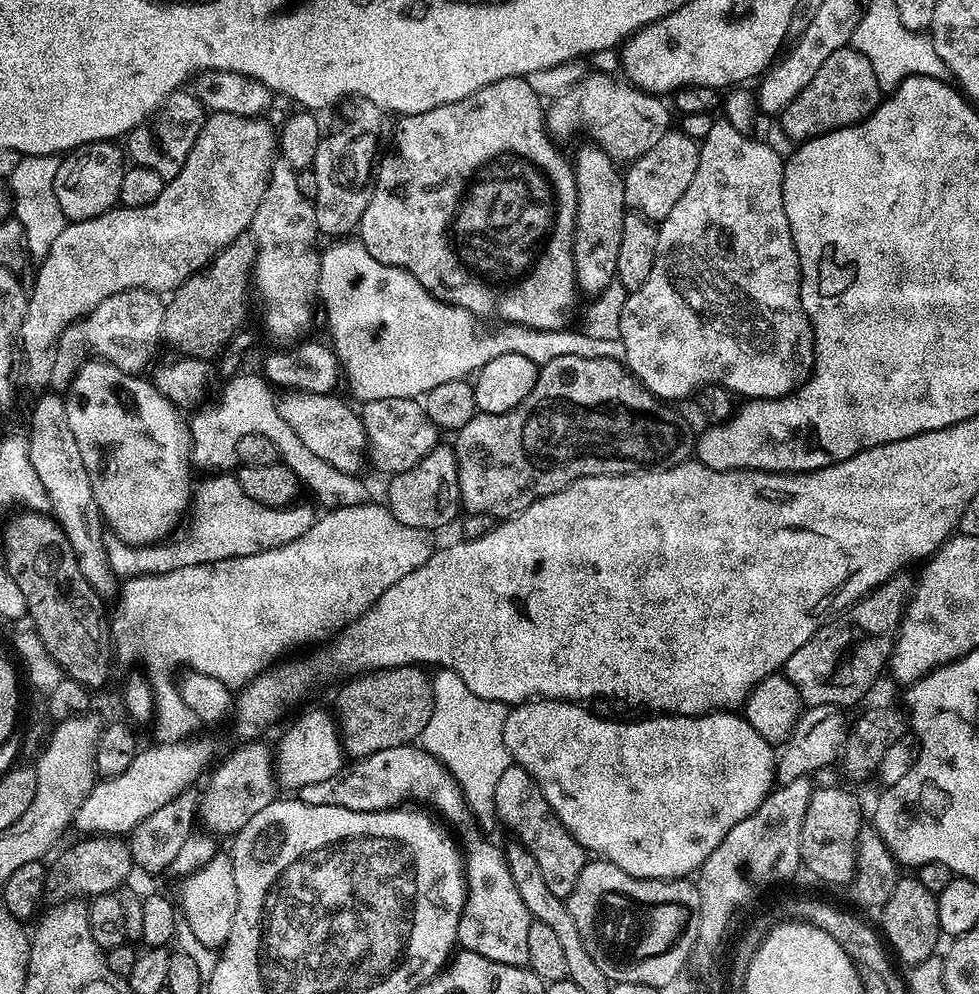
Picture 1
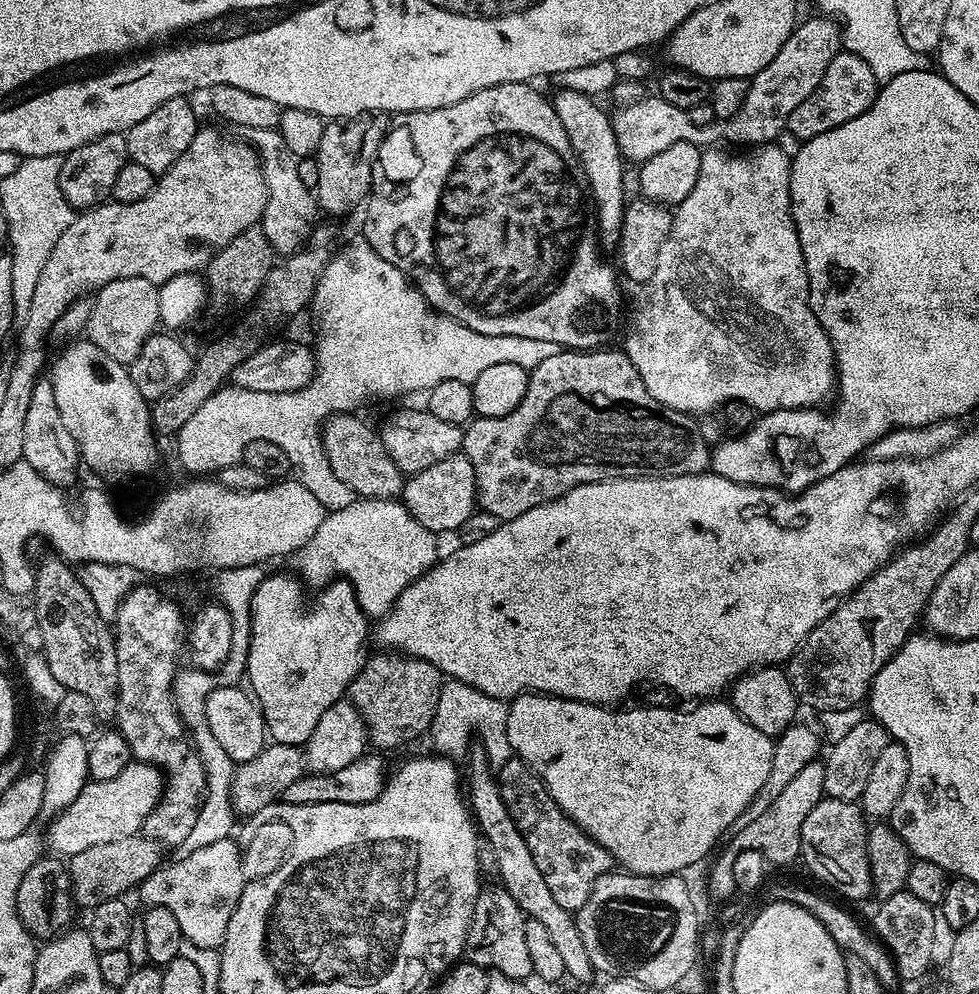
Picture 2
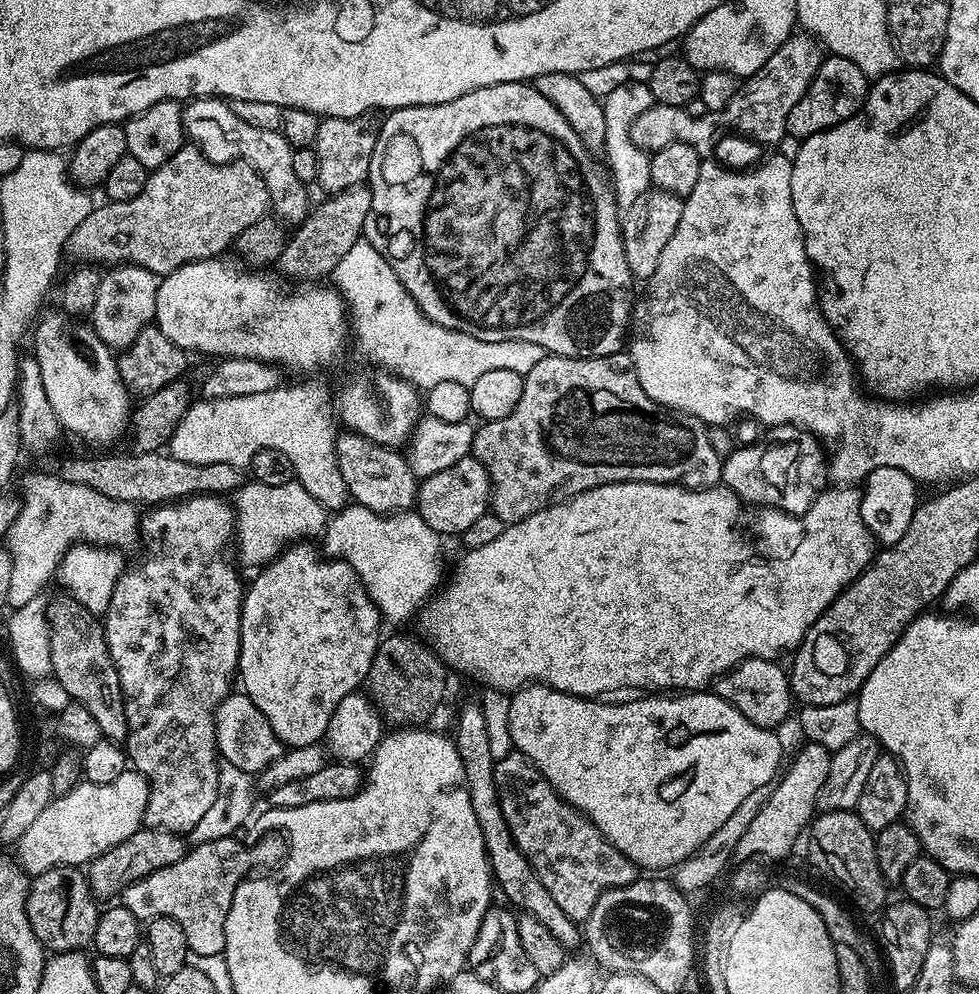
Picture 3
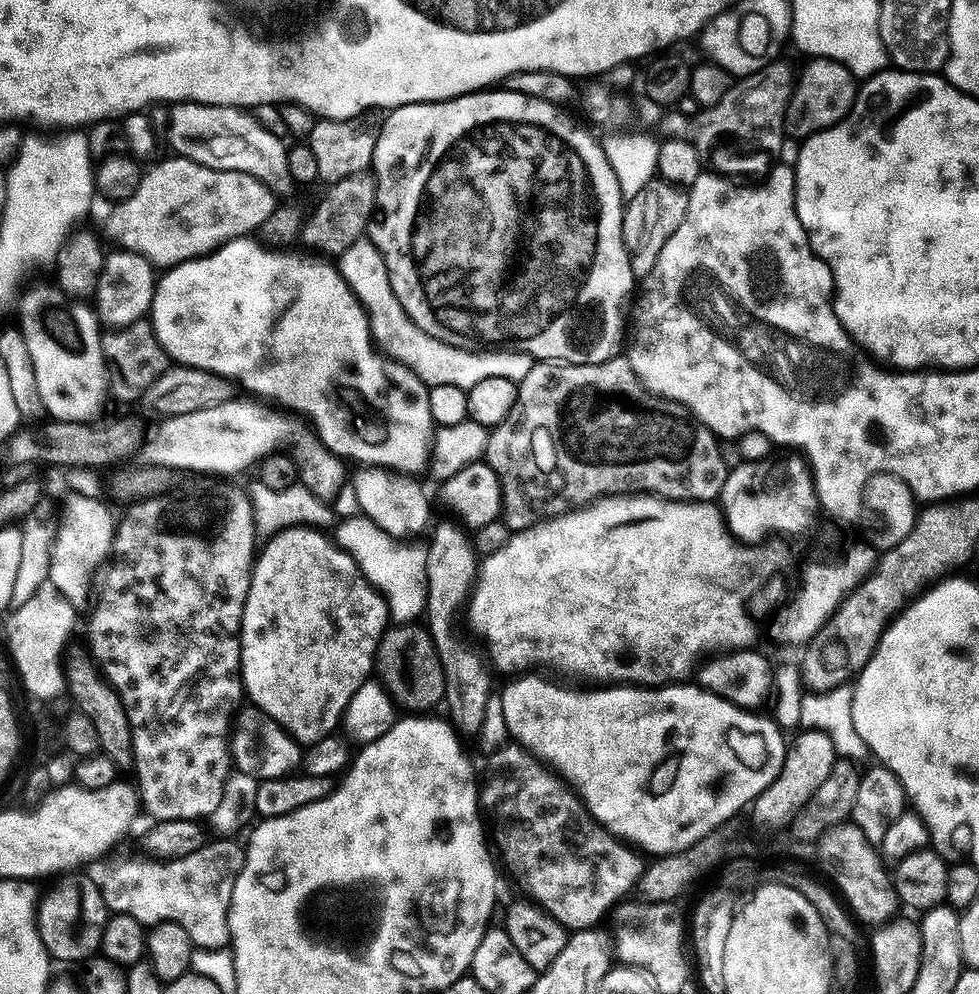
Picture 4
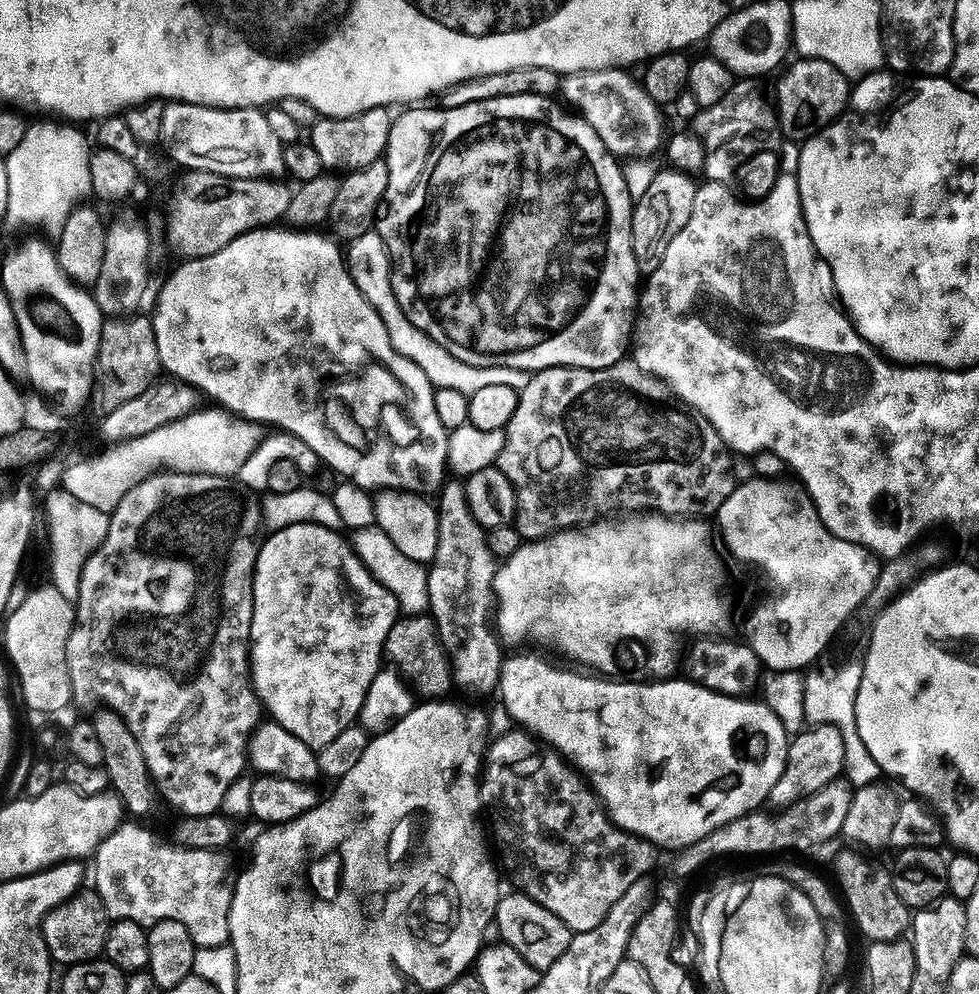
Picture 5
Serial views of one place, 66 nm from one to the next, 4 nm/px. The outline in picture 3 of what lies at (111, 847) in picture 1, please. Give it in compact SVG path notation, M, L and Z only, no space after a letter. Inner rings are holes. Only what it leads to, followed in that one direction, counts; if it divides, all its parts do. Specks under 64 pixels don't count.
M141 826L137 832L130 834L130 838L126 838L126 842L118 842L118 846L106 850L97 860L87 865L86 875L92 895L101 901L111 896L119 897L135 880L146 878L166 866L174 866L174 862L183 858L188 850L189 845L181 833Z

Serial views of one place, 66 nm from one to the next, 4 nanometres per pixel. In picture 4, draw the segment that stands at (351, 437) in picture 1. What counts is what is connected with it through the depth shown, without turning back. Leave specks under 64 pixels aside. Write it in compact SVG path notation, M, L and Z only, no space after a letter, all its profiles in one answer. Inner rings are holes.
M364 466L356 477L351 477L350 488L356 491L356 504L363 515L369 516L381 528L386 530L386 534L397 538L412 538L415 532L420 532L428 524L428 496L424 493L424 488L419 484L417 477L412 474L401 474L381 466Z

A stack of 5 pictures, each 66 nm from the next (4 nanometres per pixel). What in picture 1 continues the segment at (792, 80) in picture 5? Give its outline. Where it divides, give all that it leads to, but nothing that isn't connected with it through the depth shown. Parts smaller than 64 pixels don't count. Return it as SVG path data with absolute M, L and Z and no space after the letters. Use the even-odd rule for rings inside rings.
M839 48L830 54L830 58L826 58L818 74L814 74L810 86L806 86L806 90L802 90L802 94L798 94L798 98L794 98L794 102L779 113L778 125L795 142L812 140L815 136L865 120L878 107L881 99L874 66L870 66L868 59L855 48Z

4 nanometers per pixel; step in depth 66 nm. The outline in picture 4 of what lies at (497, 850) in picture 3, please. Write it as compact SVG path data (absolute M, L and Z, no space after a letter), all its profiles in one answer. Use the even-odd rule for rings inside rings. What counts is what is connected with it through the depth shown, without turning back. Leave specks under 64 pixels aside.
M459 523L440 524L433 527L432 541L426 544L426 582L428 583L428 607L426 609L426 627L432 633L438 658L444 667L444 699L448 704L447 719L461 737L479 737L488 699L493 696L492 680L485 661L460 637L456 629L456 615L461 615L462 605L467 601L472 585L476 583L478 571L478 553L472 547L469 533Z

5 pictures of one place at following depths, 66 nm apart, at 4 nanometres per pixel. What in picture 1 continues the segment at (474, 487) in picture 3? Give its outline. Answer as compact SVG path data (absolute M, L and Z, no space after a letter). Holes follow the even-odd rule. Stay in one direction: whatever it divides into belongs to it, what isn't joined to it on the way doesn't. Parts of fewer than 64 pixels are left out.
M438 446L426 458L422 458L418 466L397 472L389 480L392 481L388 484L386 506L398 518L398 522L406 526L435 530L446 527L452 519L455 521L461 515L460 474L455 447Z

